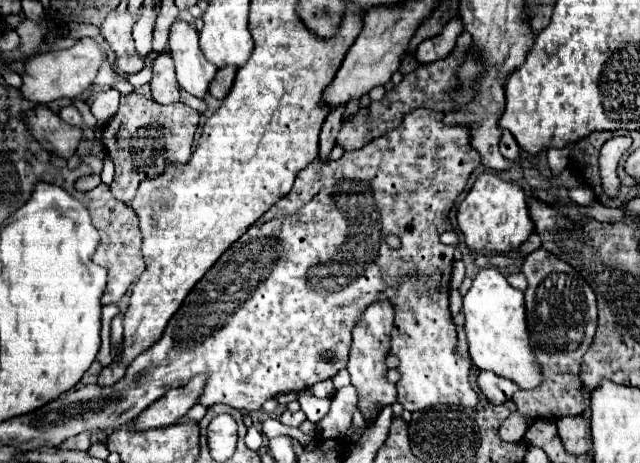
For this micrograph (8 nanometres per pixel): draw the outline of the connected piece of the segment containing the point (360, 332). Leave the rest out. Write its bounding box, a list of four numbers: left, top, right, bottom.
[348,302,396,426]

